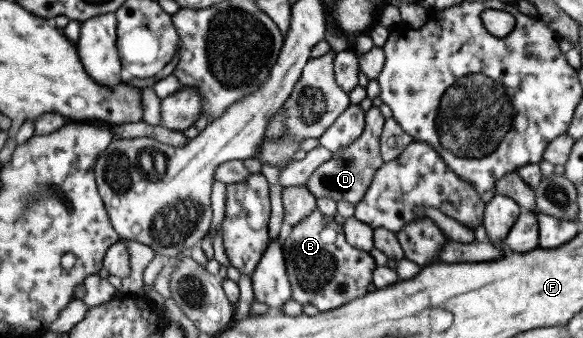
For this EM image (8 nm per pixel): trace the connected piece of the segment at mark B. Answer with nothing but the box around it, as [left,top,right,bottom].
[280,209,376,312]

